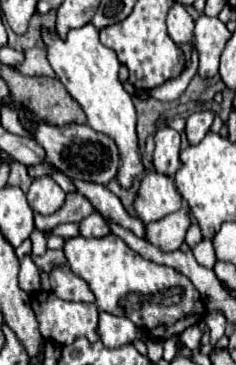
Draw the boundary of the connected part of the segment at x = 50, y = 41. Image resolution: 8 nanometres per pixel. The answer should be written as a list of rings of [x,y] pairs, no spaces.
[[[91,23],[81,29],[71,29],[65,41],[59,39],[55,33],[51,35],[51,33],[43,31],[43,41],[47,45],[47,57],[49,57],[53,71],[57,73],[57,79],[61,79],[61,83],[65,85],[69,95],[83,107],[83,111],[87,115],[87,123],[95,131],[105,133],[107,137],[111,137],[117,143],[119,157],[121,157],[117,183],[123,189],[131,189],[133,181],[145,173],[145,167],[143,167],[143,159],[139,153],[139,139],[137,139],[137,131],[135,131],[137,115],[135,115],[133,99],[119,81],[117,71],[119,71],[121,63],[119,63],[115,51],[101,45],[99,33],[95,31],[95,27]]]

